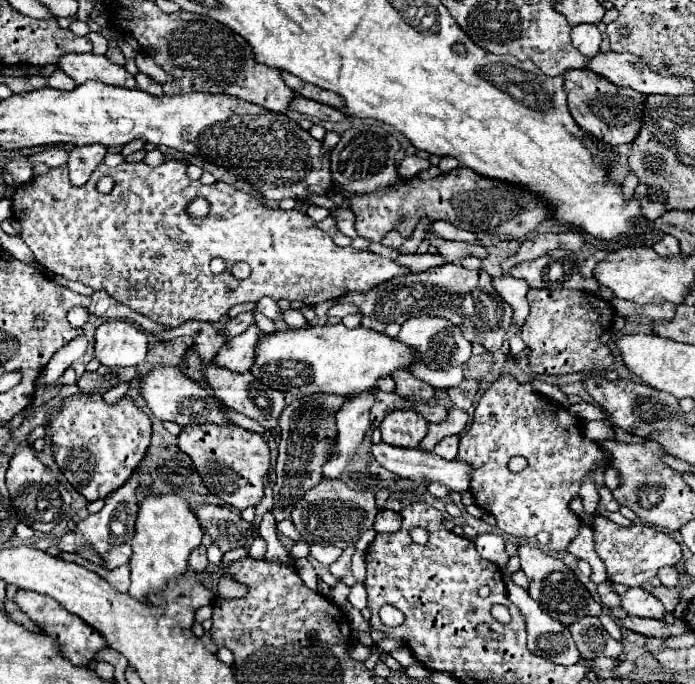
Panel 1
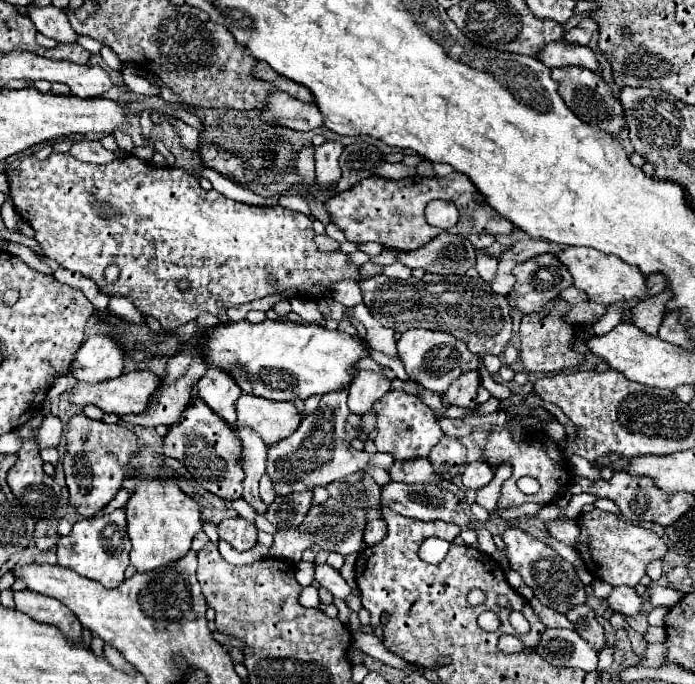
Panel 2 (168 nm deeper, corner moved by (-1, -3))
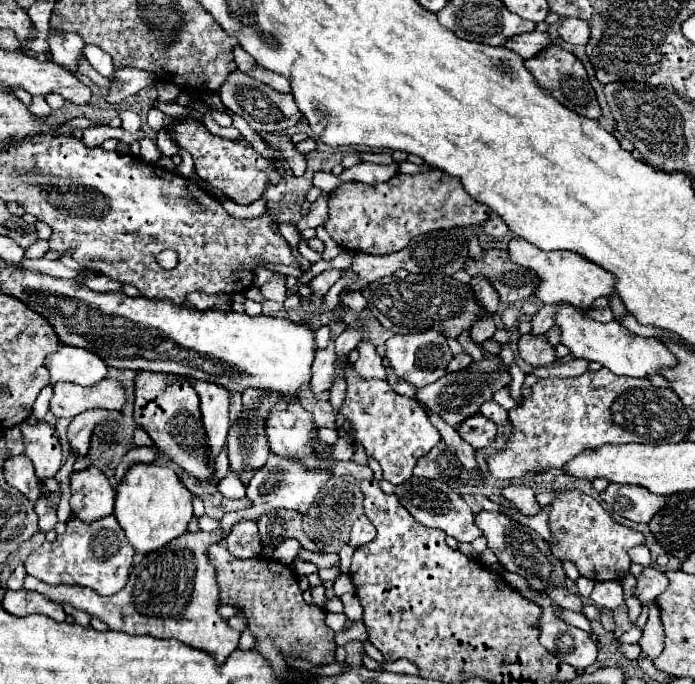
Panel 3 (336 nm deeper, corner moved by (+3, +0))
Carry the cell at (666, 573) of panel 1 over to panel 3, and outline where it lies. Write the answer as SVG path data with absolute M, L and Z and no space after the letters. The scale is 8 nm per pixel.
M639 544L637 548L631 548L629 550L629 558L631 558L631 562L637 562L637 564L641 564L645 568L651 564L651 554L649 554L645 544Z

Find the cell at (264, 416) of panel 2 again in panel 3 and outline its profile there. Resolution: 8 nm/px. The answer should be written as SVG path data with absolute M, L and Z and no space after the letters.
M279 400L279 404L271 410L271 418L265 424L265 430L267 430L267 438L269 438L269 446L271 446L273 454L277 454L281 458L289 458L289 460L299 460L301 466L305 466L307 470L329 470L331 476L351 474L357 480L361 480L361 478L373 478L373 472L371 472L369 466L359 466L355 462L351 462L351 464L325 462L325 460L321 460L321 458L315 456L313 438L315 438L317 426L313 422L313 416L307 410L303 410L303 406L299 402L287 404L285 400Z

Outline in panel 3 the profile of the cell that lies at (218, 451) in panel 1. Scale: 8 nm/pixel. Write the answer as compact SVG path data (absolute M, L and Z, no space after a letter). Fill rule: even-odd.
M139 372L135 378L135 422L151 436L145 436L141 428L135 430L131 446L157 446L173 462L177 462L185 472L195 478L209 480L213 468L205 466L205 430L201 430L201 410L197 402L197 392L193 386L173 374ZM183 382L183 384L179 384ZM153 440L153 442L151 442Z

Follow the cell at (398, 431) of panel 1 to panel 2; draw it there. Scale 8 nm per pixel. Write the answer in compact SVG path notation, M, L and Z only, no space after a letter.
M389 391L385 393L385 397L377 401L373 411L377 413L377 437L375 437L377 451L391 453L397 459L411 459L411 457L421 457L421 455L427 457L429 451L443 437L443 431L437 425L435 413L409 393Z

